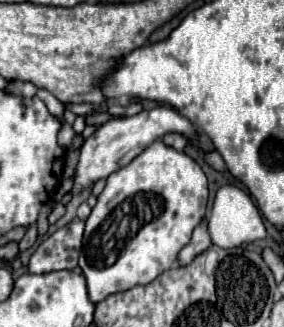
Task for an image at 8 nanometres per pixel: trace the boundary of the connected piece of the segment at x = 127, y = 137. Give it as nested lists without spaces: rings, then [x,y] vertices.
[[[156,106],[152,110],[142,110],[142,112],[138,112],[136,116],[130,116],[130,118],[108,120],[90,138],[86,138],[84,144],[82,144],[72,194],[78,194],[82,188],[90,186],[92,182],[96,182],[100,178],[108,178],[112,172],[126,166],[128,162],[132,162],[144,148],[148,148],[152,142],[160,140],[168,132],[178,132],[178,134],[186,136],[192,146],[198,146],[198,136],[196,136],[194,126],[190,124],[190,120],[180,116],[170,106]]]

